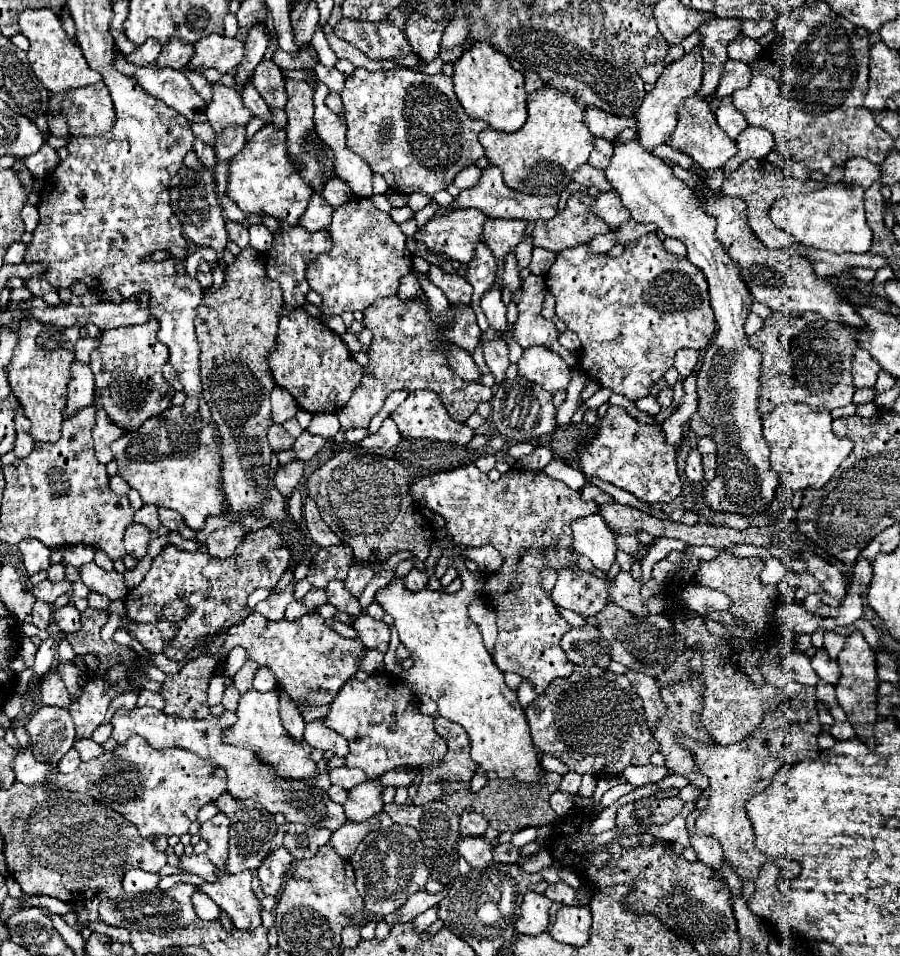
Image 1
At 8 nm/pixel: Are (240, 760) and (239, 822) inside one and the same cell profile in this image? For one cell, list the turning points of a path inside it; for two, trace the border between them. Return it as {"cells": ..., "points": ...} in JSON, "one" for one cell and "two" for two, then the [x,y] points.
{"cells":"two","points":[[227,792],[232,797],[257,801],[266,811],[274,814]]}

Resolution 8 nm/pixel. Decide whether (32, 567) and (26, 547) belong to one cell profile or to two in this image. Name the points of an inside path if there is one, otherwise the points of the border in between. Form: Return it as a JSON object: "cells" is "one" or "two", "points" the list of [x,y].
{"cells":"one","points":[[29,557]]}

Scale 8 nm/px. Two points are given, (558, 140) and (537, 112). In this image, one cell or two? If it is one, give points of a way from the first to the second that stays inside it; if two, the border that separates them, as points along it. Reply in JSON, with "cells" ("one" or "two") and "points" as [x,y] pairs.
{"cells":"one","points":[[545,129]]}

